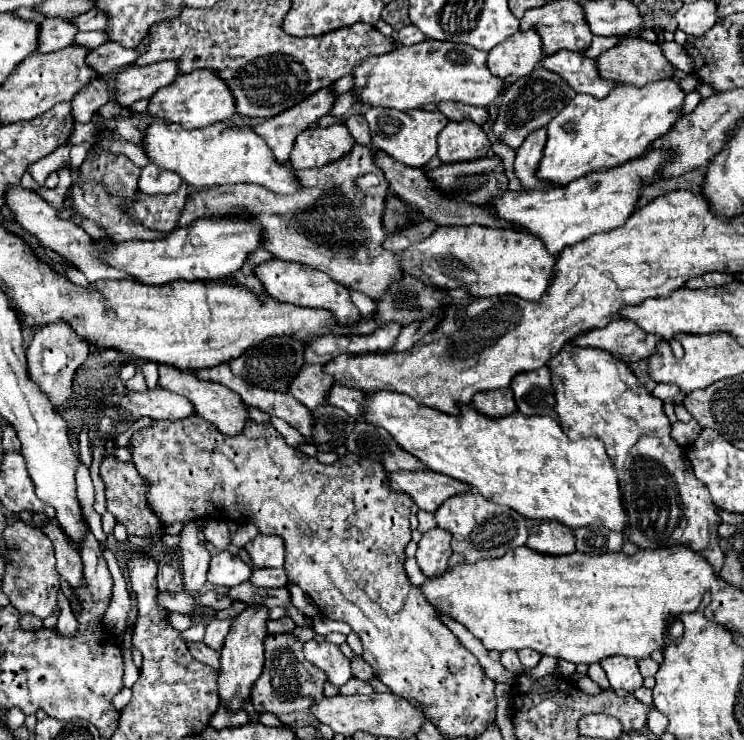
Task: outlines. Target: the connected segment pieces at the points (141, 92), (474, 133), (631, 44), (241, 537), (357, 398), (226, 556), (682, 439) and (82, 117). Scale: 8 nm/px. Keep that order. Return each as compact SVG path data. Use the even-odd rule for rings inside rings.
M155 62L147 66L127 66L117 74L115 98L121 106L131 106L137 100L151 98L159 88L169 86L179 76L179 64Z
M449 122L439 134L439 160L443 164L475 160L487 156L491 142L475 122Z
M625 36L613 48L601 52L595 62L597 62L599 76L603 76L607 80L613 80L613 82L627 82L627 84L637 84L637 86L643 86L647 82L661 80L661 78L667 78L667 76L673 74L671 64L661 54L661 48L653 42L647 42L647 40L639 38L639 36L635 36L635 38Z
M241 524L237 534L231 538L233 540L233 546L237 548L243 548L247 542L251 542L255 536L259 534L259 528L255 528L255 524Z
M335 384L329 392L329 404L343 408L349 416L363 418L363 406L365 406L365 394L353 388L345 388Z
M231 552L213 554L211 566L207 572L207 580L211 584L233 588L241 582L247 582L249 576L251 576L251 570L239 556L233 556Z
M691 420L691 422L687 422L687 424L675 422L671 436L673 436L673 440L675 440L679 446L689 446L691 442L697 440L697 436L701 434L701 430L703 430L703 428L699 428L699 424L695 424L695 420Z
M99 78L93 80L89 86L85 86L79 96L75 96L75 100L71 102L73 108L73 118L75 122L89 122L91 116L109 102L109 88L105 82L101 82Z

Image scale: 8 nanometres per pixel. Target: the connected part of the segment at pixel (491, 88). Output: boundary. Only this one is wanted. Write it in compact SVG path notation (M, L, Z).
M431 38L413 46L397 46L389 54L371 56L353 70L353 76L361 102L403 112L443 100L487 108L503 94L503 80L491 76L487 68L487 52L479 52L469 44L451 44Z

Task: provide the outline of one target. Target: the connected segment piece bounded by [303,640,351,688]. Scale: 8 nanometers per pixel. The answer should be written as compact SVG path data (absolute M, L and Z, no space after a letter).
M309 640L303 644L303 652L311 664L315 664L317 668L321 668L327 674L327 680L333 686L339 688L341 684L345 684L351 678L349 660L335 644Z

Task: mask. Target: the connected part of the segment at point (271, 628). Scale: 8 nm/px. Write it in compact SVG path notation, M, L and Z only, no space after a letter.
M281 618L281 620L270 620L267 623L267 634L283 634L283 632L293 632L295 624L291 618Z

